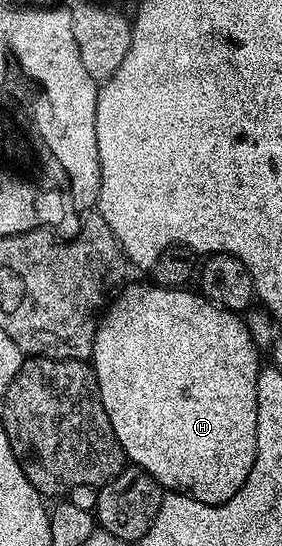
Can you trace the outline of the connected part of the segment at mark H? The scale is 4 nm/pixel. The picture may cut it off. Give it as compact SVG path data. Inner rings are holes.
M141 282L135 283L134 286L126 285L104 307L103 313L100 315L97 331L93 337L91 365L99 384L103 408L111 420L111 428L123 448L126 459L132 465L140 466L142 470L147 471L166 491L174 494L185 494L203 506L218 506L231 500L231 496L235 496L235 492L239 492L239 488L243 488L243 484L253 467L254 414L257 408L257 375L259 373L257 346L253 343L248 328L241 323L242 315L240 313L224 310L222 306L217 306L214 302L209 301L204 294L200 292L192 294L189 288L148 285L144 286Z

